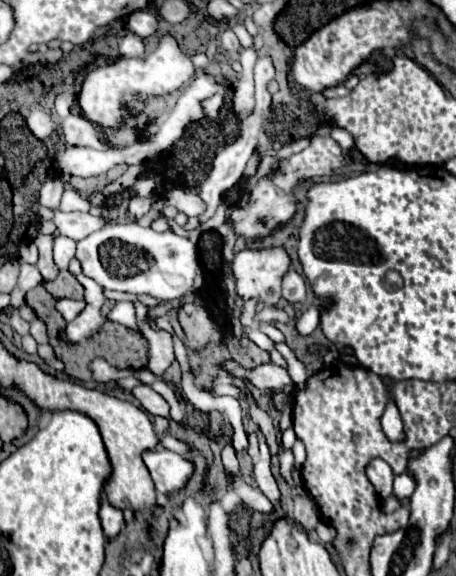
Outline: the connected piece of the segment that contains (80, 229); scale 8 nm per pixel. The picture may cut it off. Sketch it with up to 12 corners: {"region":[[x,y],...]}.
{"region":[[56,212],[62,236],[80,240],[106,222],[88,212]]}

